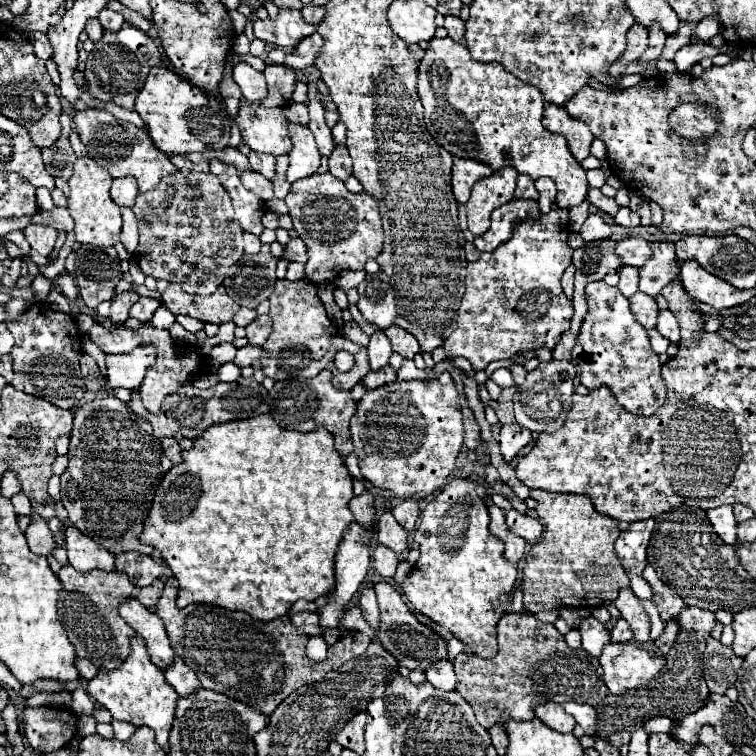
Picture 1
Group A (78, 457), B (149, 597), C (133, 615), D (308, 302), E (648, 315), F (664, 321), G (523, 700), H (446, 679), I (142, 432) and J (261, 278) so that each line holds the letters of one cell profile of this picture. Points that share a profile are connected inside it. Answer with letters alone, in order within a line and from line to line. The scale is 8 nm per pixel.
A I
B
C
D
E
F
G
H
J

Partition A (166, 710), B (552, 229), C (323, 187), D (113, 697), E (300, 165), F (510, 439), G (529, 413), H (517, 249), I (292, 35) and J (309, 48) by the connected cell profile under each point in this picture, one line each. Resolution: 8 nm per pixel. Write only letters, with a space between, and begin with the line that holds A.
A D
B H
C
E
F
G
I
J

